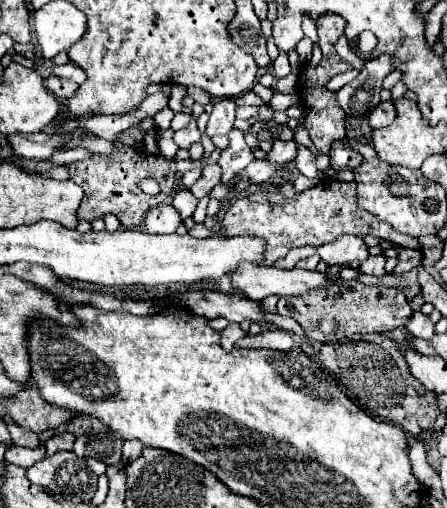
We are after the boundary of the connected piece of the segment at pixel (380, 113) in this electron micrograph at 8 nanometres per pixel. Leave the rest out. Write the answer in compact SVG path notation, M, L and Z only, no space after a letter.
M383 101L383 103L379 103L379 105L371 111L371 115L369 115L369 123L371 123L373 129L389 127L389 125L395 121L395 115L397 115L395 105L393 105L391 101Z

